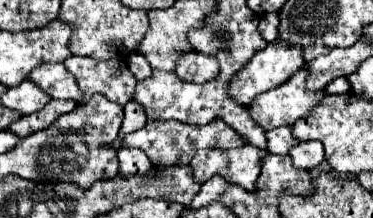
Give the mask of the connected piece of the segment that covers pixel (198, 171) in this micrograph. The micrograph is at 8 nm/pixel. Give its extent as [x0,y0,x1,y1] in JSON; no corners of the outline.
[191,144,265,192]

